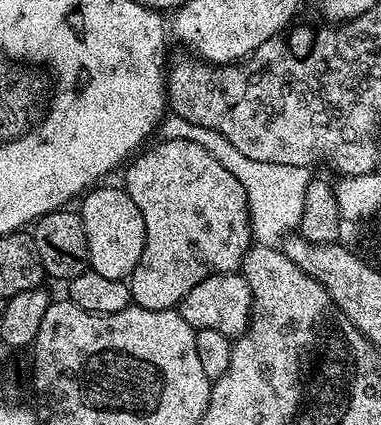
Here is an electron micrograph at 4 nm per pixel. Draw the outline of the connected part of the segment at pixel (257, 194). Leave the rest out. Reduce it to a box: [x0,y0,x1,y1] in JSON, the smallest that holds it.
[161,115,311,248]

